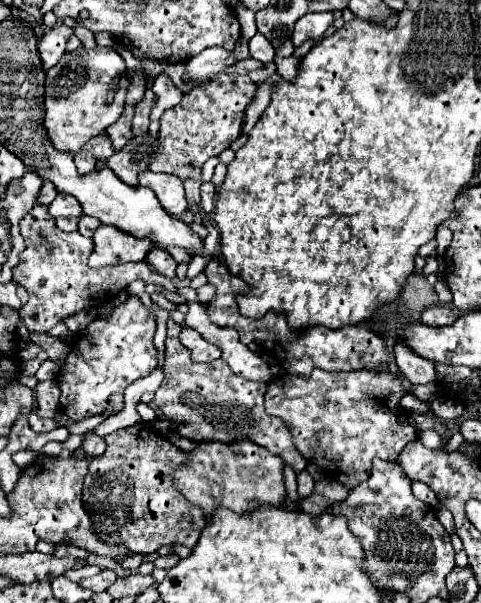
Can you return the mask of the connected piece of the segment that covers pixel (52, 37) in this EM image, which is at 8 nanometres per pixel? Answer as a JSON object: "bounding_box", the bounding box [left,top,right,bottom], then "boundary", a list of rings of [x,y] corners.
{"bounding_box":[39,24,73,70],"boundary":[[[61,24],[61,26],[55,26],[53,30],[49,30],[45,36],[41,36],[39,54],[41,54],[41,66],[45,66],[45,70],[49,70],[51,66],[55,66],[59,62],[71,34],[73,34],[73,30],[65,24]]]}

